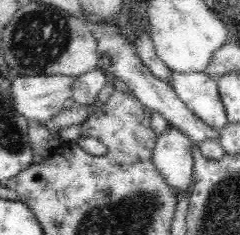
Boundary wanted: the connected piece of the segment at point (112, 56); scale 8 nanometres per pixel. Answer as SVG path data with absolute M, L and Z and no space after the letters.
M88 24L88 27L98 42L99 60L97 66L99 69L108 74L109 77L115 76L119 80L123 80L143 106L162 114L163 118L168 121L168 124L177 127L190 140L195 140L197 143L203 142L204 140L219 140L219 128L215 129L207 126L185 106L185 103L181 101L172 86L168 86L165 82L151 75L151 71L135 55L135 50L133 50L135 43L133 39L125 39L117 27L110 26L110 24L93 24L93 26L92 24Z

